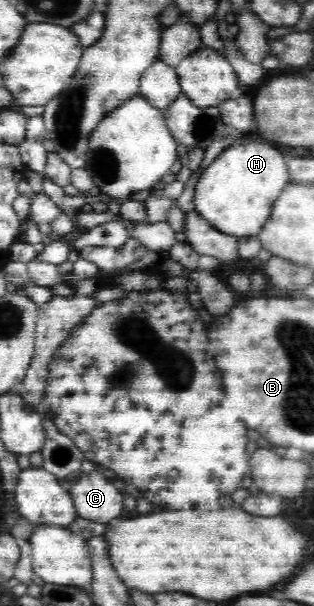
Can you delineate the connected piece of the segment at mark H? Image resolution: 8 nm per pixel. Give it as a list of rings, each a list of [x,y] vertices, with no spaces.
[[[262,139],[244,144],[236,140],[201,172],[195,186],[195,210],[207,223],[238,239],[257,237],[274,202],[291,182],[284,155],[272,145]]]

